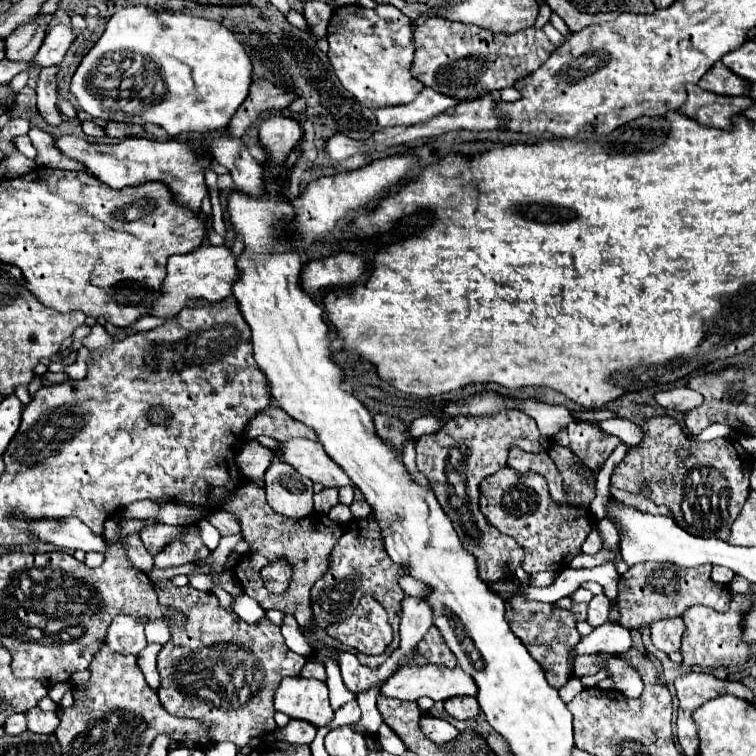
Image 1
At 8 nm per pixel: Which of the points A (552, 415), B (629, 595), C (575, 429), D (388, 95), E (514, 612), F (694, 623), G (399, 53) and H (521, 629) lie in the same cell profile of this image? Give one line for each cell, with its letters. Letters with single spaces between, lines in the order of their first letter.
A
B
C
D G
E H
F

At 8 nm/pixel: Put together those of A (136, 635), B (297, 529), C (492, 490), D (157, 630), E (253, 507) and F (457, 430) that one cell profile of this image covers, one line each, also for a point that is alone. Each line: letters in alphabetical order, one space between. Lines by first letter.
A
B E
C
D
F

